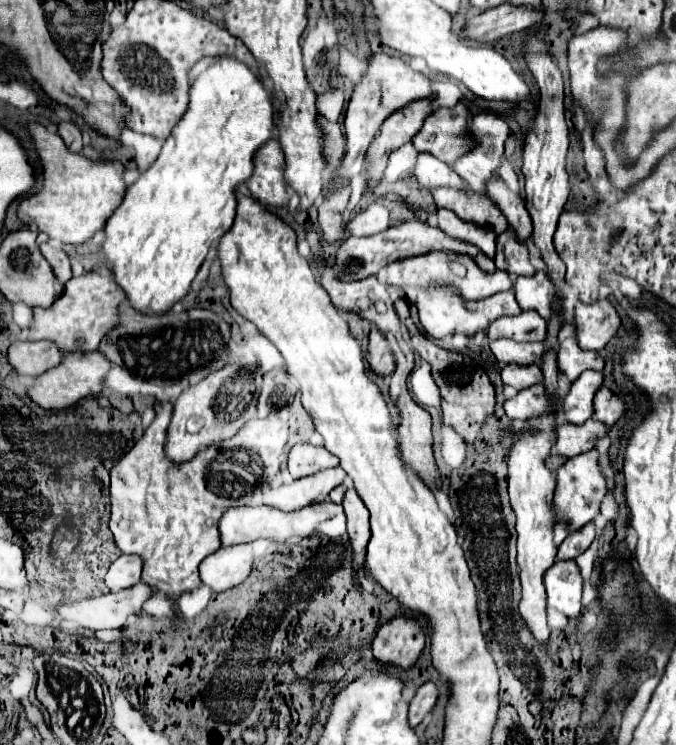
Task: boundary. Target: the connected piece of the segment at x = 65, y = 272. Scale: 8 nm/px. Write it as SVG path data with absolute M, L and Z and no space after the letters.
M40 244L40 252L44 254L44 258L50 262L56 278L60 284L66 284L70 278L72 278L72 272L70 272L70 262L68 262L68 256L64 250L58 250L58 248L50 248L48 244Z

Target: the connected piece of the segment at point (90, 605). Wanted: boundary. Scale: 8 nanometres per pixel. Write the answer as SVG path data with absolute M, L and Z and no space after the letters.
M140 582L132 588L110 592L94 600L80 600L74 604L62 604L58 612L64 620L92 622L94 630L122 628L130 616L136 616L142 610L142 604L154 594L154 588L146 582Z

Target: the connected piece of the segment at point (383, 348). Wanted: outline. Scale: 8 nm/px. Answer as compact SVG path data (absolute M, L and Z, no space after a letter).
M372 326L372 330L370 330L366 360L370 364L370 370L382 378L392 374L392 370L394 370L394 360L392 360L392 352L388 350L388 342L384 342L384 338L376 330L376 326Z

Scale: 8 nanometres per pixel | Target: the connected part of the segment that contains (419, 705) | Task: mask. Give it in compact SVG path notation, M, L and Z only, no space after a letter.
M426 682L418 688L416 696L410 702L410 712L408 712L408 722L412 728L422 722L422 718L434 708L436 700L438 700L438 690L432 682Z

